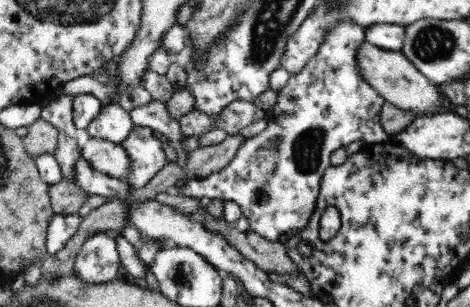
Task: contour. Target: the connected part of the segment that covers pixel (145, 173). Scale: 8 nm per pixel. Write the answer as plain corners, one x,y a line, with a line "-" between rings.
136,125
121,144
131,156
133,171
129,175
129,185
132,188
145,185
168,162
161,148
161,140
153,136
151,129

